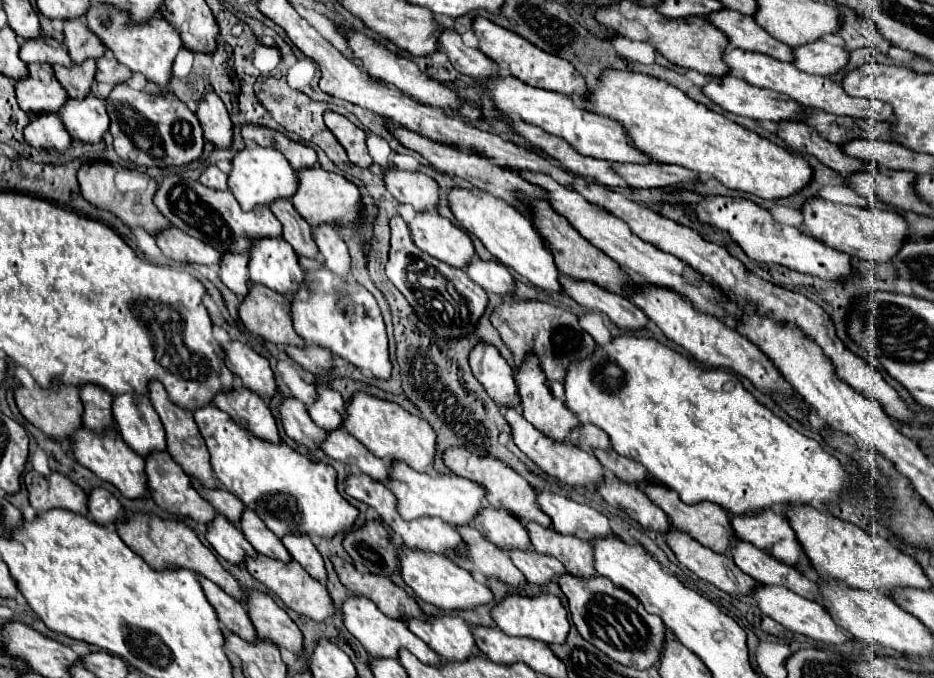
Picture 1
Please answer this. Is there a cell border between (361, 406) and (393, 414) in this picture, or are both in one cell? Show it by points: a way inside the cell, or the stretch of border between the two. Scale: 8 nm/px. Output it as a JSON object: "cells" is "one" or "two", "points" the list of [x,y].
{"cells":"one","points":[[368,400],[386,410]]}

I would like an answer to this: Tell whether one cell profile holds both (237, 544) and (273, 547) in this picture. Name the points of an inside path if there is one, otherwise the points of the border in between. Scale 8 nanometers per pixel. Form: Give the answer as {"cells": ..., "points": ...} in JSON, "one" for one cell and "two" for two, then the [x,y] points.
{"cells":"two","points":[[238,524],[245,539],[253,545],[256,553]]}

